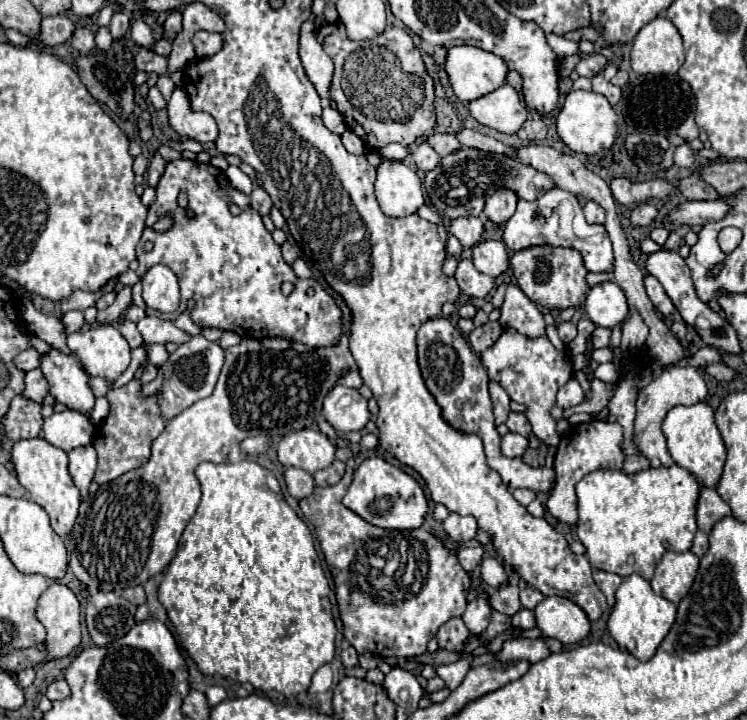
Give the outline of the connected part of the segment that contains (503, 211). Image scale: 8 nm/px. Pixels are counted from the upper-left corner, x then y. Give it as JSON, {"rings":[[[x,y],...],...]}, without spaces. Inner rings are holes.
{"rings":[[[501,188],[493,196],[487,198],[483,212],[487,214],[487,218],[493,224],[503,224],[503,222],[507,222],[513,216],[515,206],[517,206],[517,194],[511,192],[511,190]]]}

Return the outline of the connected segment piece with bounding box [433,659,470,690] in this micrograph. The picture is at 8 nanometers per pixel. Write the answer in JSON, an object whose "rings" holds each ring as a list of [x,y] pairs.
{"rings":[[[461,659],[455,663],[433,666],[436,674],[444,680],[450,690],[456,689],[470,669],[470,659]]]}

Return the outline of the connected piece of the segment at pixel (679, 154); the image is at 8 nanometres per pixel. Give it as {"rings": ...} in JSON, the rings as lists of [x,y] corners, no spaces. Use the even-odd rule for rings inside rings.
{"rings":[[[683,144],[683,146],[677,146],[675,150],[675,164],[681,166],[681,168],[687,168],[693,164],[693,150],[689,148],[689,144]]]}

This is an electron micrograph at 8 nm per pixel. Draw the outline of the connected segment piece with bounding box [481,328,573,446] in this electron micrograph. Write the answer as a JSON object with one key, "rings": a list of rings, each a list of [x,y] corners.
{"rings":[[[507,328],[489,350],[481,352],[481,360],[489,372],[489,378],[499,382],[511,400],[517,400],[529,408],[525,416],[533,426],[533,434],[547,446],[557,446],[559,434],[555,430],[555,420],[551,418],[551,408],[555,406],[557,390],[573,376],[573,366],[565,354],[559,352],[547,336],[531,340],[517,330]]]}

